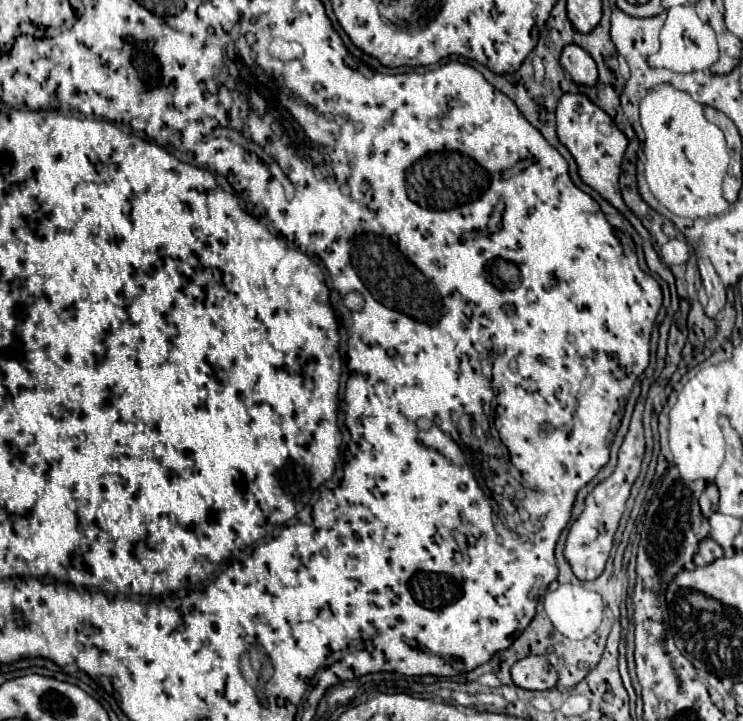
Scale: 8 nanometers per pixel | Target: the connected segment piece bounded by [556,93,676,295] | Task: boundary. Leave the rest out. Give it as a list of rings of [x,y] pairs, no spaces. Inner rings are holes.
[[[564,93],[564,97],[560,97],[558,107],[556,107],[556,123],[558,123],[558,139],[562,145],[566,145],[566,149],[572,153],[572,157],[578,163],[578,173],[582,177],[582,181],[586,185],[590,185],[594,191],[598,191],[606,201],[610,201],[632,225],[634,229],[640,233],[640,237],[644,239],[644,255],[646,255],[646,263],[648,267],[658,273],[668,285],[670,291],[676,295],[676,285],[674,285],[674,275],[672,271],[660,261],[658,253],[652,247],[652,239],[650,233],[644,229],[644,225],[640,223],[640,219],[626,207],[620,189],[618,189],[618,177],[620,177],[620,163],[624,157],[624,151],[628,147],[628,139],[626,135],[614,125],[612,117],[602,111],[596,103],[592,103],[584,93]]]

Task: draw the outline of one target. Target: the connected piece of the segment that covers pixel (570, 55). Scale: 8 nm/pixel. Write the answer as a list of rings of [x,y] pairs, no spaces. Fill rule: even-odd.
[[[570,43],[562,49],[560,65],[578,85],[594,85],[598,81],[598,69],[592,55],[576,43]]]

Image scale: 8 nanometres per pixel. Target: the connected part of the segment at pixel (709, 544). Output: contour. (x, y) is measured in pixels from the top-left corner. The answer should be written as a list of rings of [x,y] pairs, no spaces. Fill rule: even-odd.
[[[706,537],[706,539],[702,539],[700,541],[700,555],[704,557],[704,561],[706,563],[712,563],[714,559],[718,559],[718,557],[722,557],[724,555],[724,551],[722,551],[722,547],[712,539],[712,537]]]

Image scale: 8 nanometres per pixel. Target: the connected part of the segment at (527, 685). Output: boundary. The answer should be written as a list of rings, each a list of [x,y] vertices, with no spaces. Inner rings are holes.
[[[532,655],[516,661],[516,665],[512,667],[512,681],[522,689],[544,691],[554,687],[558,677],[554,667],[544,657]]]

